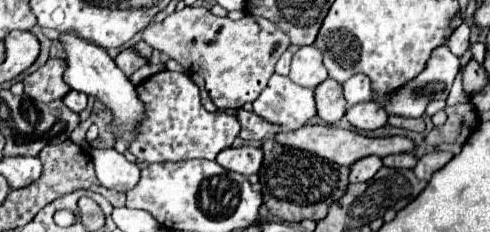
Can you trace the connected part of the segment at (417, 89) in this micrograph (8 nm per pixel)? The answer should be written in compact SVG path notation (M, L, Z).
M448 45L434 49L426 69L414 81L398 89L398 93L394 93L386 105L386 111L404 117L422 117L430 101L448 97L458 69L460 61L450 53Z

